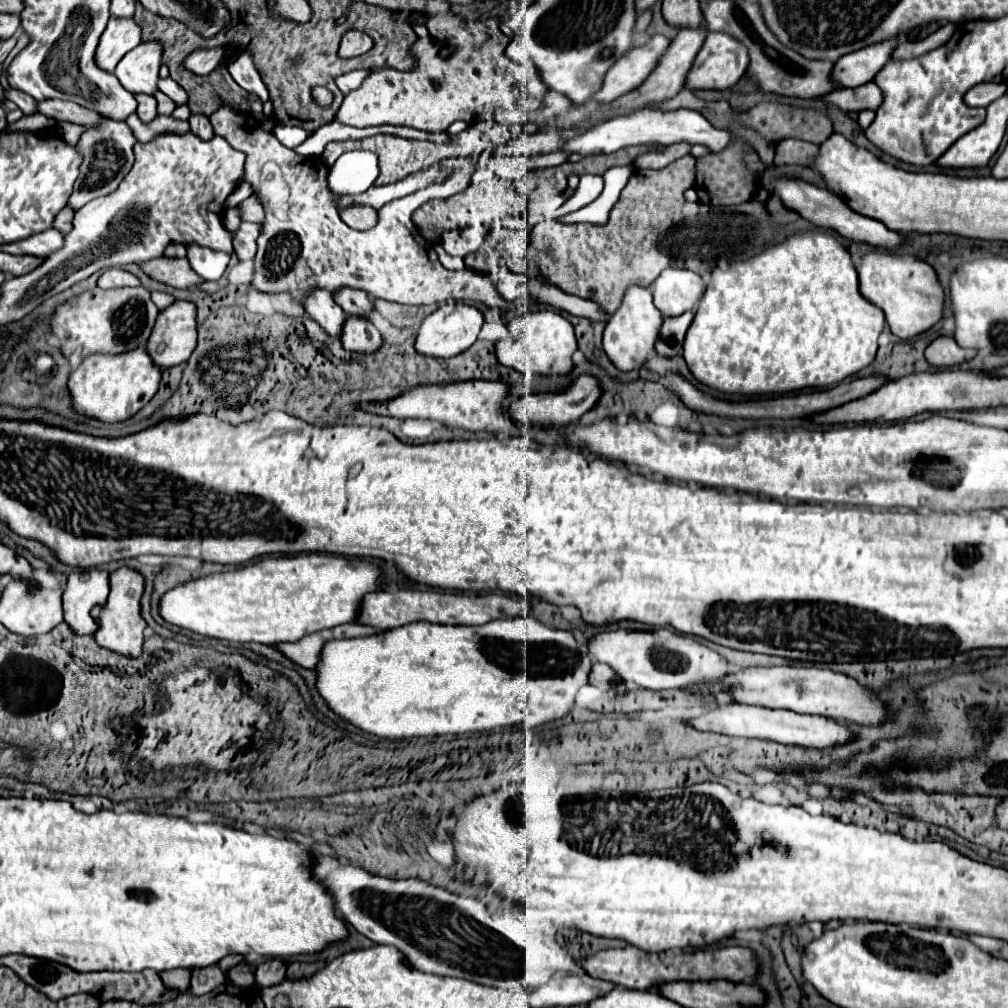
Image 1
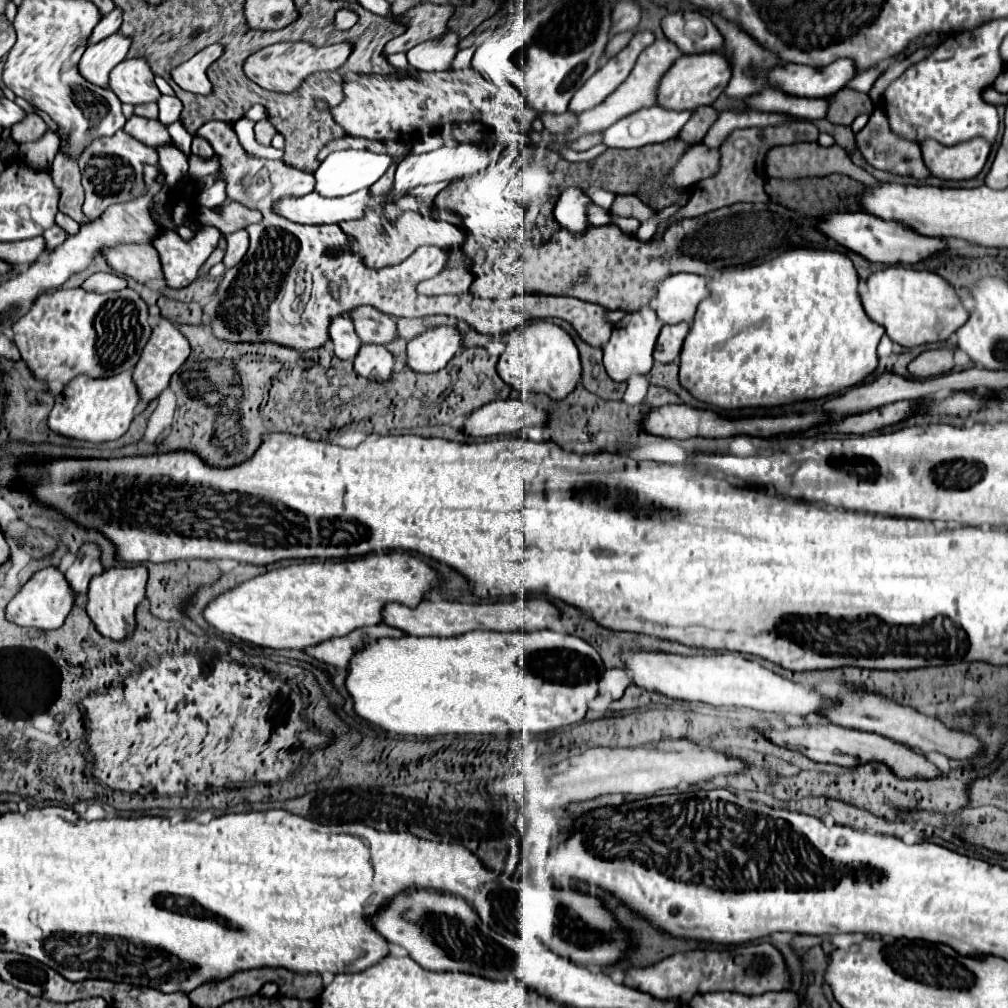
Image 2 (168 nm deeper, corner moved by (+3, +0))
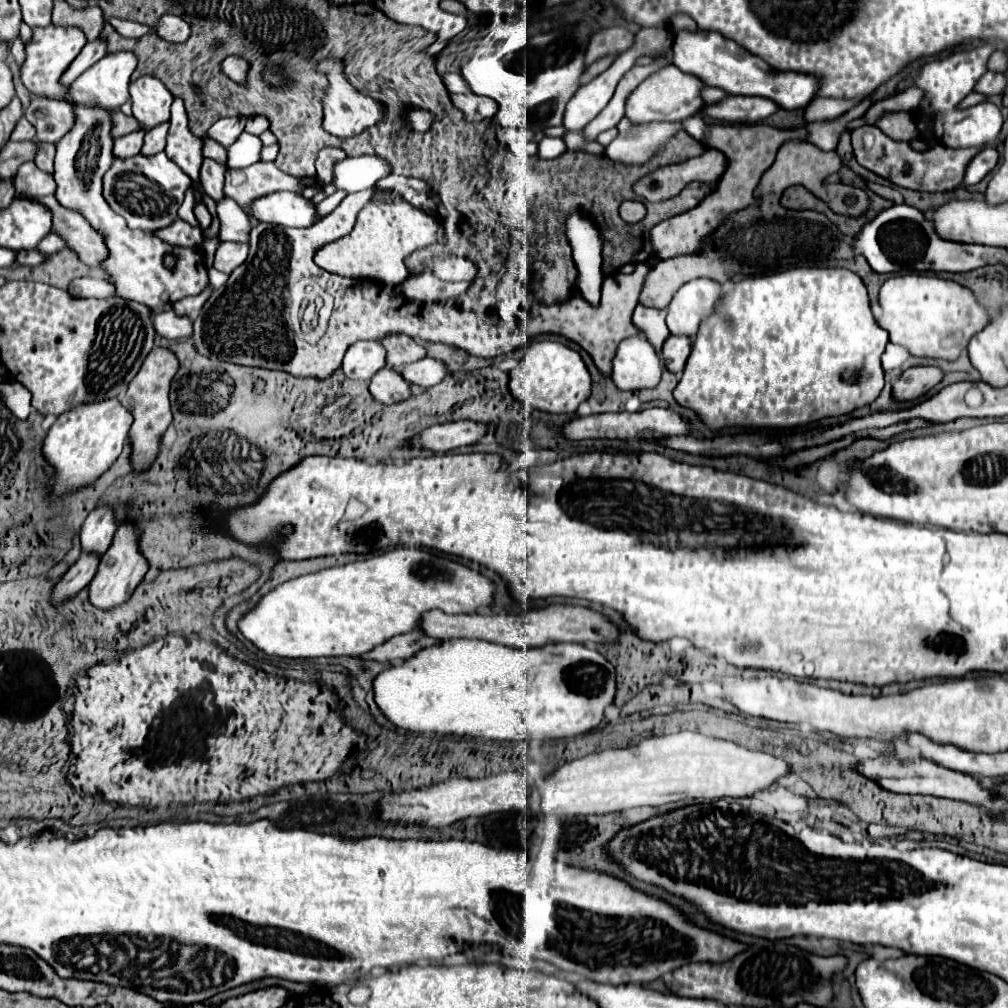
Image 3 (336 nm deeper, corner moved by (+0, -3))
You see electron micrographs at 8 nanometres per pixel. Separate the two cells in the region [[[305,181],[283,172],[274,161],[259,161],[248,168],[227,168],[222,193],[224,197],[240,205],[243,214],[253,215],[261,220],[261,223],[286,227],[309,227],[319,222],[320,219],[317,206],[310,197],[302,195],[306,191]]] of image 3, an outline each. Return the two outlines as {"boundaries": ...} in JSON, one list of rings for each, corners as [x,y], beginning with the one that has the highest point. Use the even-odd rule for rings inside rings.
{"boundaries":[[[[259,161],[248,168],[227,168],[222,193],[224,197],[234,200],[243,209],[272,192],[304,193],[305,181],[283,172],[274,161]]],[[[293,191],[272,192],[244,207],[242,212],[255,216],[261,223],[286,227],[309,227],[320,221],[310,197]]]]}

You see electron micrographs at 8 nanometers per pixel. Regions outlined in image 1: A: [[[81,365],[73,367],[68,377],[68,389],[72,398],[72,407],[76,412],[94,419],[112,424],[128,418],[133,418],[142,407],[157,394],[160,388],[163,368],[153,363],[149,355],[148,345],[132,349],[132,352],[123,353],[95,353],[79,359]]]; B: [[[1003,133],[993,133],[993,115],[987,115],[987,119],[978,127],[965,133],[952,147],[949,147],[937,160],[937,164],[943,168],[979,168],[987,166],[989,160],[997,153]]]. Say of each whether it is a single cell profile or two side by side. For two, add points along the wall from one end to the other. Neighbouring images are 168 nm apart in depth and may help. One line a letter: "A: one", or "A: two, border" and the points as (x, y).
A: one
B: one

